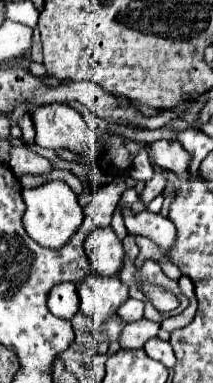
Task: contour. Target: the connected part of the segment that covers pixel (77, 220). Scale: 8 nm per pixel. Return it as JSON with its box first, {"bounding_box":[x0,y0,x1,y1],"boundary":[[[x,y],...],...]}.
{"bounding_box":[22,181,84,249],"boundary":[[[50,181],[34,189],[24,189],[22,199],[26,205],[22,217],[24,229],[38,245],[60,249],[60,245],[64,245],[64,241],[68,241],[68,237],[72,237],[72,233],[76,233],[76,229],[82,225],[84,211],[78,203],[76,193],[64,181]]]}

